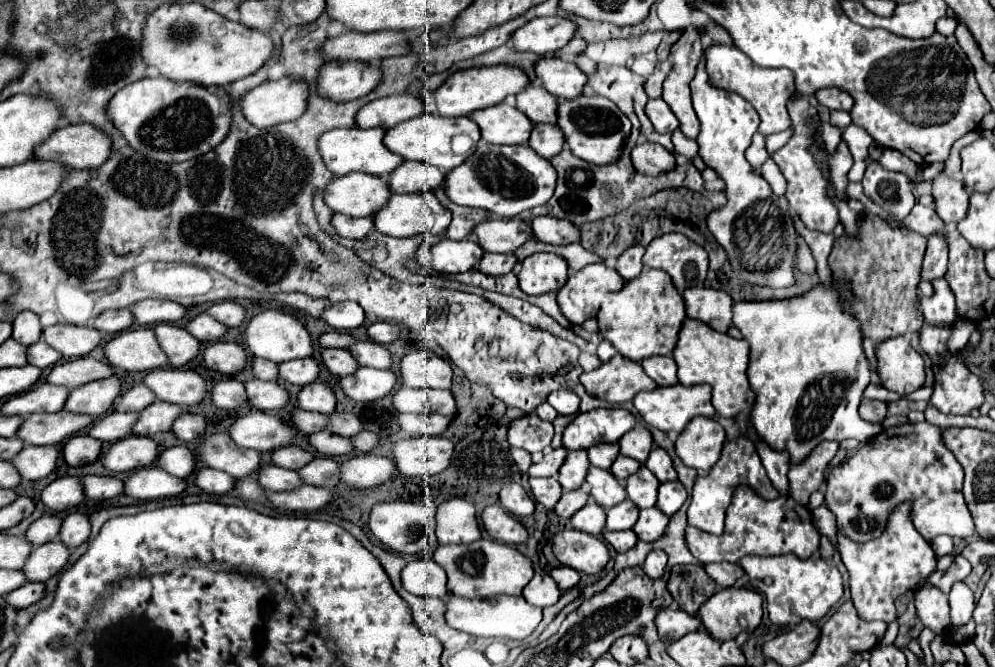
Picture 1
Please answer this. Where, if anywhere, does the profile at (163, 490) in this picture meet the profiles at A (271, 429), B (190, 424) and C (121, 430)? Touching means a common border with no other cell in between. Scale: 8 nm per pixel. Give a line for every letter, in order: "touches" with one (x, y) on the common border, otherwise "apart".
A: apart
B: apart
C: apart

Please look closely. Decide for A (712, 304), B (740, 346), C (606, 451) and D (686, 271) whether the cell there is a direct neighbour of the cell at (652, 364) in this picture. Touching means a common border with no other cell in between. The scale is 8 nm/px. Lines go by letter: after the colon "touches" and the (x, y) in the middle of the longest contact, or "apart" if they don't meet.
A: apart
B: touches (677, 369)
C: apart
D: apart

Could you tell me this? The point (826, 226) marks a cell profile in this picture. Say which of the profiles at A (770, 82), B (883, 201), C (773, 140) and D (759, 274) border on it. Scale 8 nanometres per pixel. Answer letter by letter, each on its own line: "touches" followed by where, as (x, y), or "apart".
A: touches (788, 115)
B: apart
C: touches (785, 143)
D: touches (788, 205)

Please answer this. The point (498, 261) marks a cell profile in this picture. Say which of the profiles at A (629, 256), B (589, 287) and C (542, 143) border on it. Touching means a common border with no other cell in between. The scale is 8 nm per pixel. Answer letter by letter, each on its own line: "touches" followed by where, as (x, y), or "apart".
A: apart
B: apart
C: apart

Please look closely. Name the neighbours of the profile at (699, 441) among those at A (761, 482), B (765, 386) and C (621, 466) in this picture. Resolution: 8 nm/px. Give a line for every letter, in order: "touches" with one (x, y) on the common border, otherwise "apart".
A: touches (716, 462)
B: apart
C: apart

